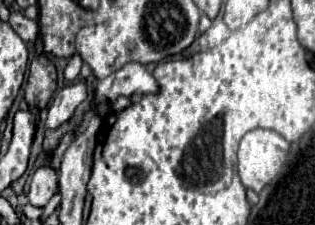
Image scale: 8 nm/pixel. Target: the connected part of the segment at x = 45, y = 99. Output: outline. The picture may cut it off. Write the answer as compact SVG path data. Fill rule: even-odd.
M42 53L29 64L29 78L25 86L25 100L33 108L48 107L57 90L57 72L54 64Z

